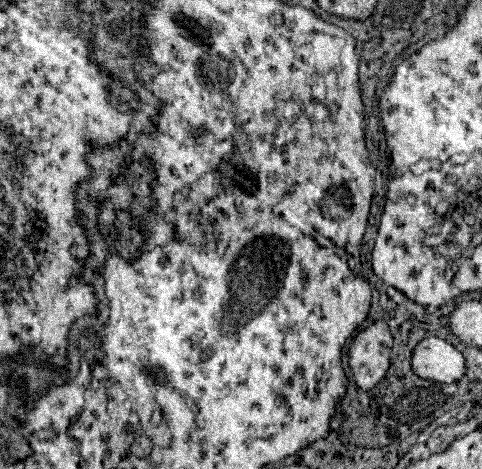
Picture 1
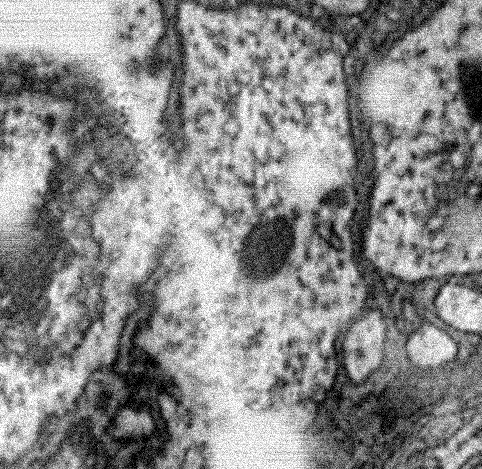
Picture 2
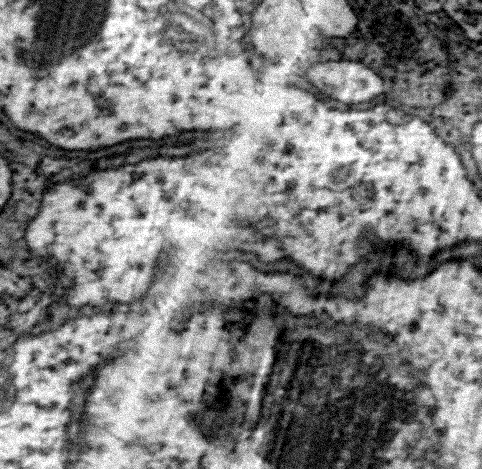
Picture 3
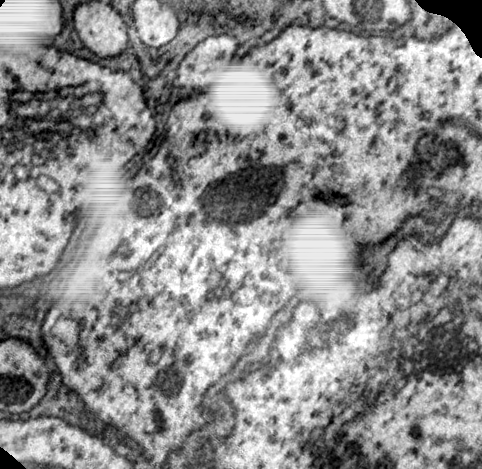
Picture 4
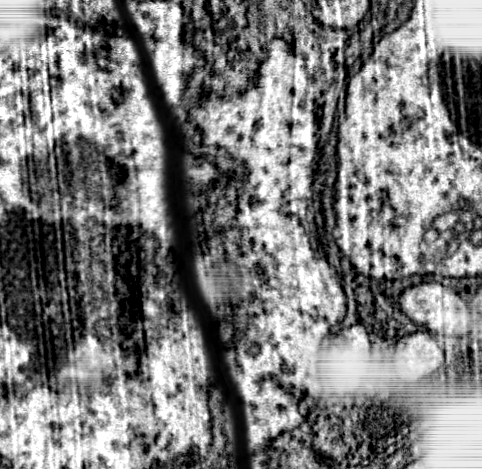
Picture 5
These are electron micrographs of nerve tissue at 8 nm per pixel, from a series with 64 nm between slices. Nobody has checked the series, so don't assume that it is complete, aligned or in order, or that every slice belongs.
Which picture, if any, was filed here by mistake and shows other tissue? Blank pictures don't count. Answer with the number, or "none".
none

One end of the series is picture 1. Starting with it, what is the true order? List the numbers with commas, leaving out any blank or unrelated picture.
1, 4, 2, 3, 5

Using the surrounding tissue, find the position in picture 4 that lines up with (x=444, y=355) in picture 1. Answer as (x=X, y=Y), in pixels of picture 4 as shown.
(x=146, y=19)

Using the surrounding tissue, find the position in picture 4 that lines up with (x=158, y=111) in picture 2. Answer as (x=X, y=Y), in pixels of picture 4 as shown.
(x=236, y=373)

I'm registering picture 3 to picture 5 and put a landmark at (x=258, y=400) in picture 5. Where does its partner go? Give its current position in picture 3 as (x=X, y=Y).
(x=398, y=159)

